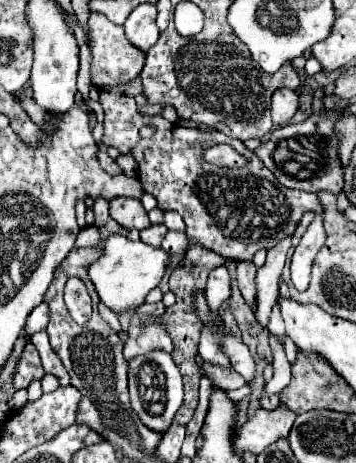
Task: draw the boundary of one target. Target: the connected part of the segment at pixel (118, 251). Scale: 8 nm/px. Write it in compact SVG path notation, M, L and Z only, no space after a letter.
M109 234L103 240L103 254L89 266L89 280L93 282L101 302L111 308L115 314L125 314L131 308L145 304L145 296L159 286L169 254L163 248L153 248L149 244L131 242L123 234Z

